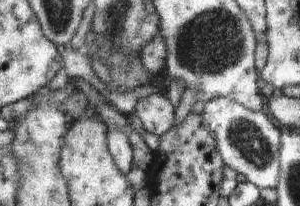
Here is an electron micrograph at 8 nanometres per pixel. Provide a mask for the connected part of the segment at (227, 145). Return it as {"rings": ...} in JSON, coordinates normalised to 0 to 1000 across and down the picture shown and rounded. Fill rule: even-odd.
{"rings":[[[770,471],[717,476],[687,495],[677,558],[723,655],[730,733],[743,772],[797,845],[820,850],[830,883],[877,917],[923,917],[937,888],[943,791],[937,791],[937,714],[943,714],[943,636],[903,587],[883,539],[843,539],[820,510]]]}

